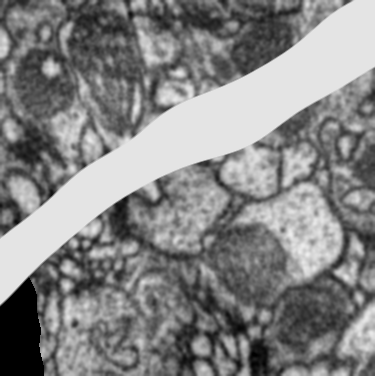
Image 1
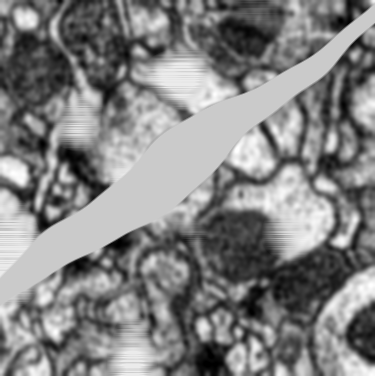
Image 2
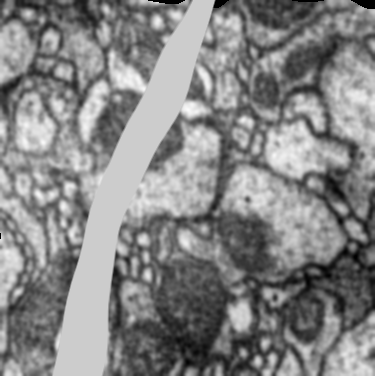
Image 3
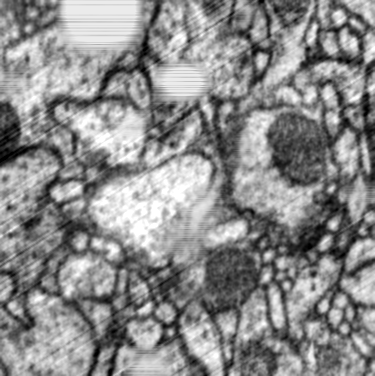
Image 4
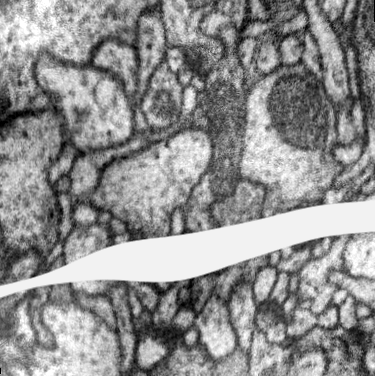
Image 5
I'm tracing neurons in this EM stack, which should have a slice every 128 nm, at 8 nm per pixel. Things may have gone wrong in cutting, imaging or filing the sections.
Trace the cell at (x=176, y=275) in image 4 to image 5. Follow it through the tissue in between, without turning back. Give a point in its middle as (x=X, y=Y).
(x=238, y=217)

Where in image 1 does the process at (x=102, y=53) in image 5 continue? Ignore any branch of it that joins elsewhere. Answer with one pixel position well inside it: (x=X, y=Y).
(x=299, y=158)

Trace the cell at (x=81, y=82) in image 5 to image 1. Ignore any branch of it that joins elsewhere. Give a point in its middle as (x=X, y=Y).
(x=251, y=170)

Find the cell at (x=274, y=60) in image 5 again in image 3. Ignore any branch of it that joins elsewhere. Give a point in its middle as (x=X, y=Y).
(x=95, y=102)

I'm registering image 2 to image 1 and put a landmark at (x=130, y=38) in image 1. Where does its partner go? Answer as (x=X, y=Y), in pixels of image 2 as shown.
(x=119, y=20)

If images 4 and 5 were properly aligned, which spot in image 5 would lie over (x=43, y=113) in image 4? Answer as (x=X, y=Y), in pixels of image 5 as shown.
(x=30, y=84)

